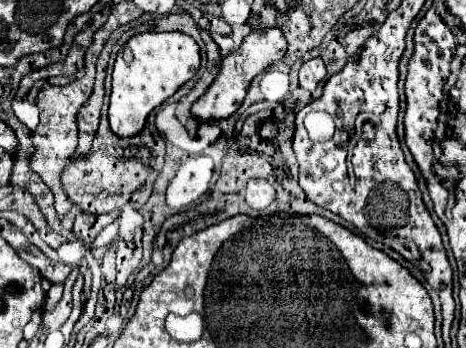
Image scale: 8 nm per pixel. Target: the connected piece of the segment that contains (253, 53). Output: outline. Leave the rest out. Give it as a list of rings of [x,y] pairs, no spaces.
[[[261,29],[261,31],[249,33],[243,39],[239,49],[235,49],[233,53],[223,57],[221,71],[219,71],[217,79],[209,85],[207,93],[199,101],[193,103],[191,115],[199,121],[219,121],[219,119],[231,117],[243,103],[251,79],[255,75],[259,75],[261,71],[265,71],[269,65],[277,63],[285,55],[285,49],[287,49],[287,41],[285,41],[283,33],[279,33],[279,29]]]

